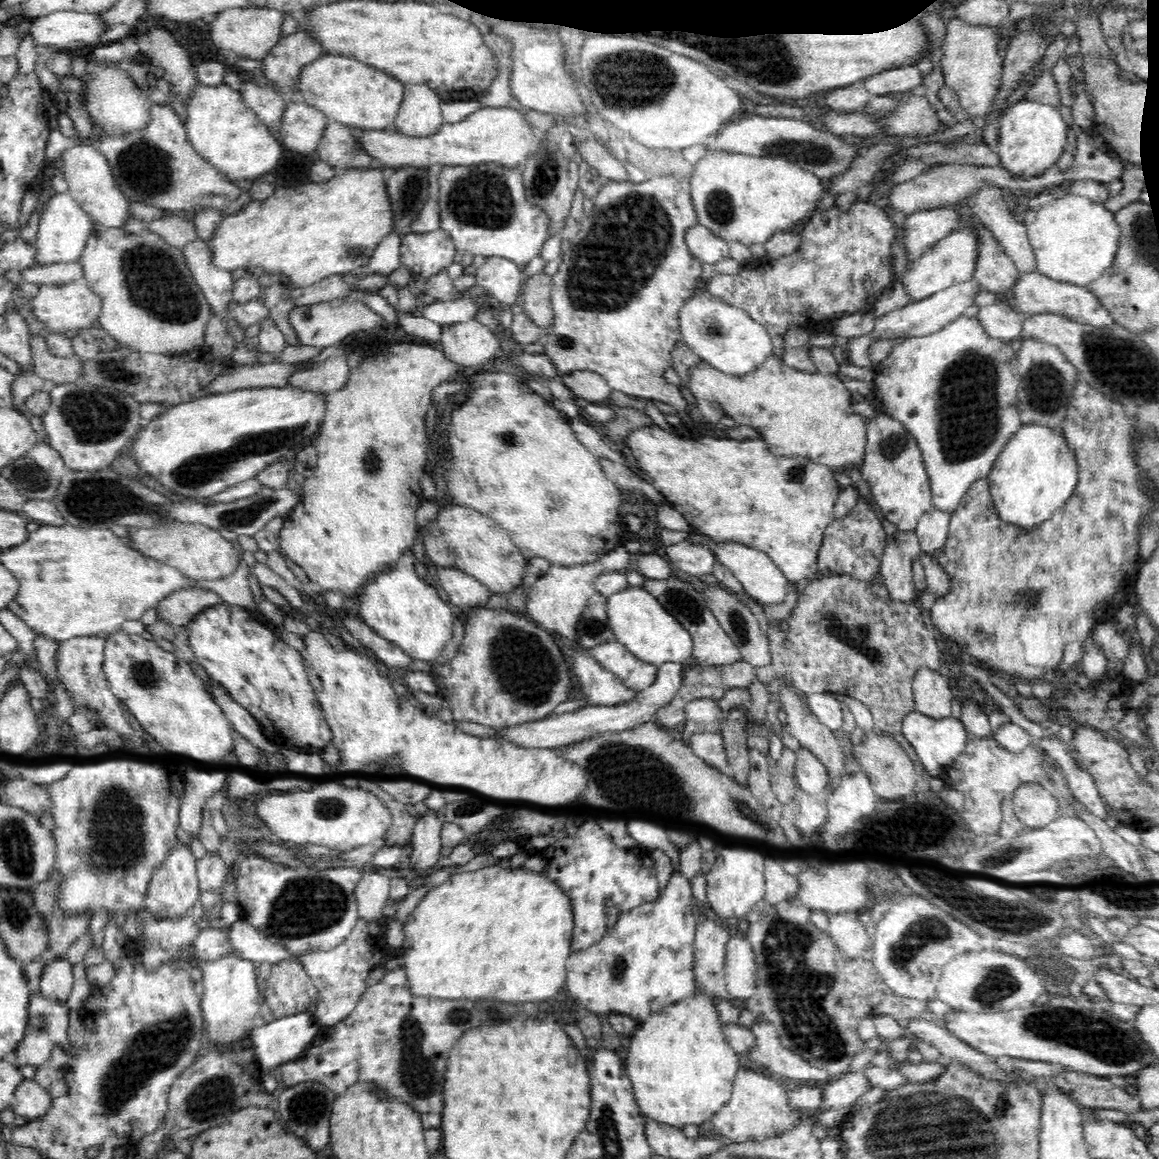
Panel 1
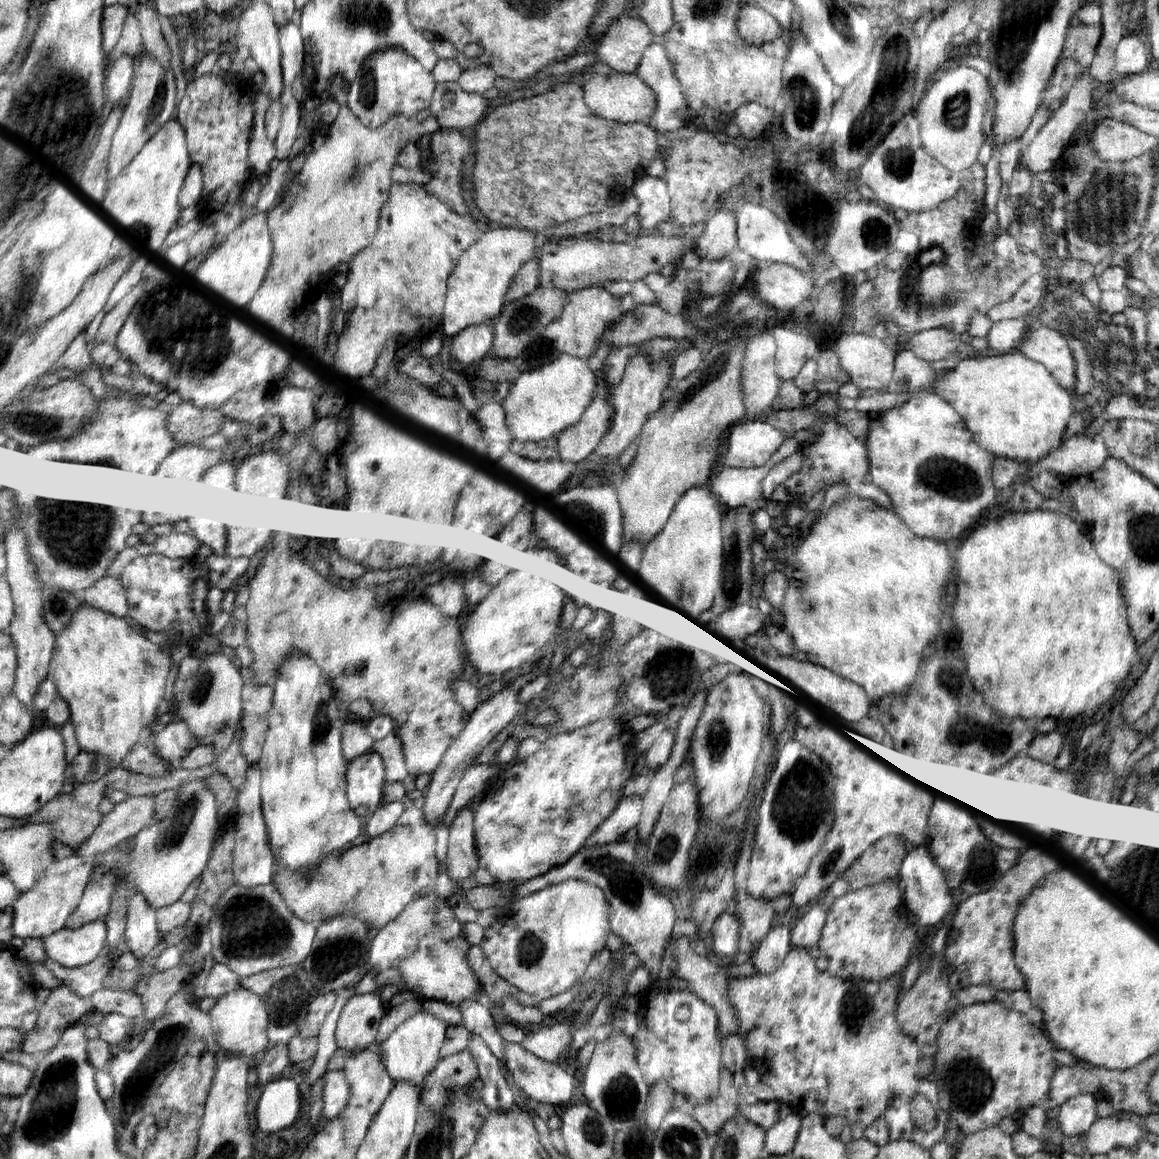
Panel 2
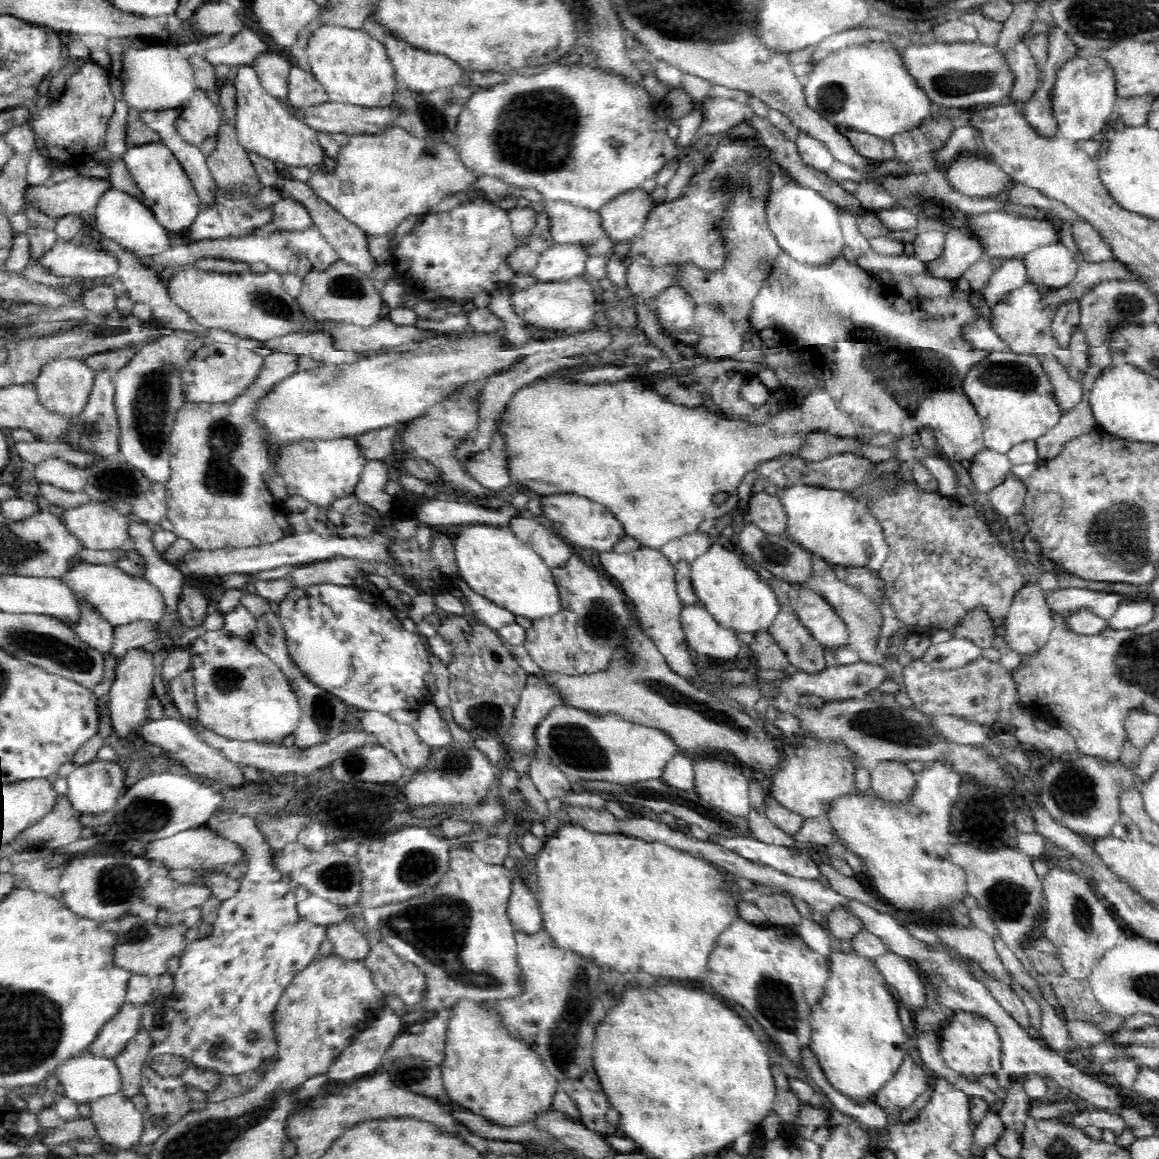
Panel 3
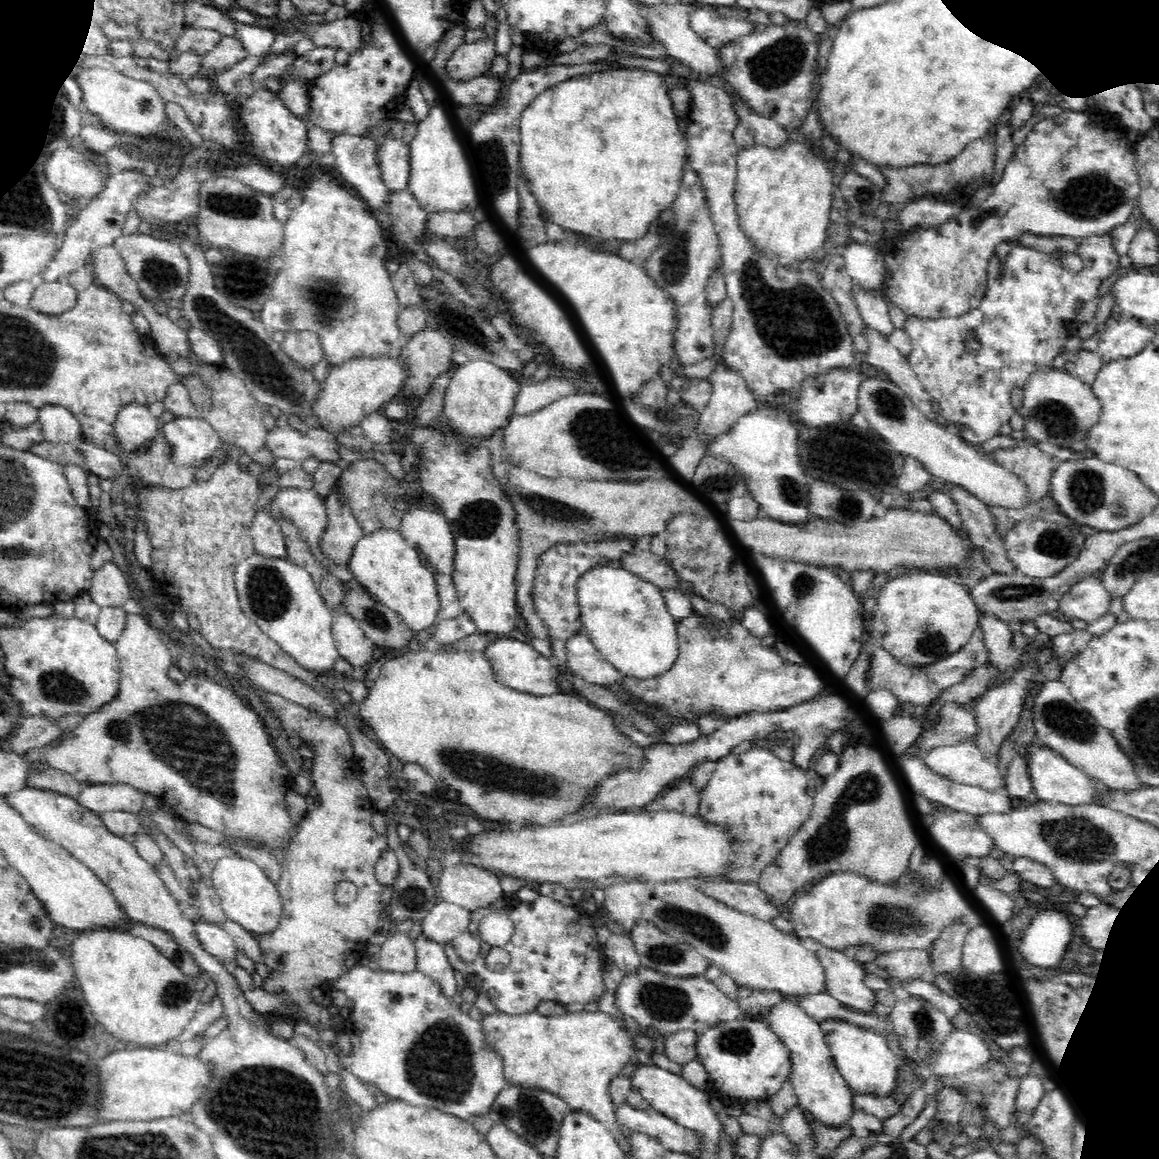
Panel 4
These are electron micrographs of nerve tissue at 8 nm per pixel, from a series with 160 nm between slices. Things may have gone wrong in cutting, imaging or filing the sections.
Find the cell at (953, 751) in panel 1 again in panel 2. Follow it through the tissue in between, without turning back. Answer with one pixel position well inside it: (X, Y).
(657, 70)

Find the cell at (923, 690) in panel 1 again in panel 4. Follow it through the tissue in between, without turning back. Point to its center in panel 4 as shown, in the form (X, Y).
(134, 425)

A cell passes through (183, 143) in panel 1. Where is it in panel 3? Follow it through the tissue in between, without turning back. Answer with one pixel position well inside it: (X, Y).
(198, 118)

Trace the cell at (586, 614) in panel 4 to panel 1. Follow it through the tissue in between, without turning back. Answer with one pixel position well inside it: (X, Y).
(411, 614)

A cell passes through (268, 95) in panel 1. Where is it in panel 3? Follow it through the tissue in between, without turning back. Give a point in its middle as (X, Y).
(272, 71)

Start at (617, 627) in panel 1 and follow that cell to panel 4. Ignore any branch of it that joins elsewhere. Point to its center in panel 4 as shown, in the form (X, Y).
(384, 566)

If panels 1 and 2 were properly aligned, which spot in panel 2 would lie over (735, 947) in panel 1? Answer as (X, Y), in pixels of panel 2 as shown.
(913, 352)

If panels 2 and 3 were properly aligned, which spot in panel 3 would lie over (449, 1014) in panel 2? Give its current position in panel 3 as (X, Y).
(133, 620)

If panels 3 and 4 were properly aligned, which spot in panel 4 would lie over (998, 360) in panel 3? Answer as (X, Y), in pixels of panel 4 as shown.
(84, 714)

